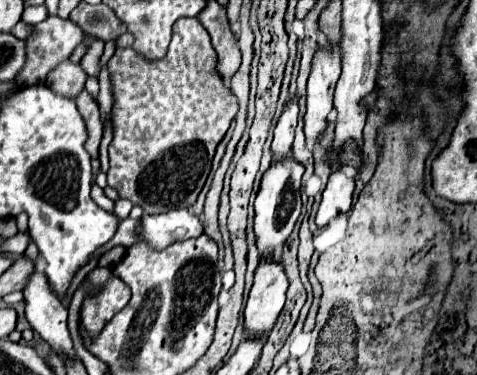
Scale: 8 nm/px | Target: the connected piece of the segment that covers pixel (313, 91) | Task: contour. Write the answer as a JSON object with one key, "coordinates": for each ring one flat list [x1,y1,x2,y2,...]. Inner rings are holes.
{"coordinates":[[321,48,313,58,313,70,307,82,307,112,305,112,305,138,317,142,325,128,327,128,327,116,333,110,333,92,335,84,341,74,341,58]]}

